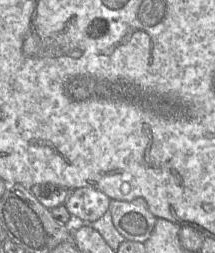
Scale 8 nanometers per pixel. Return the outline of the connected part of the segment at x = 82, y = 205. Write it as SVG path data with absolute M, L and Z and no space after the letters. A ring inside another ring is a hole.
M82 187L73 190L65 202L75 225L92 223L108 210L111 198L94 188Z

